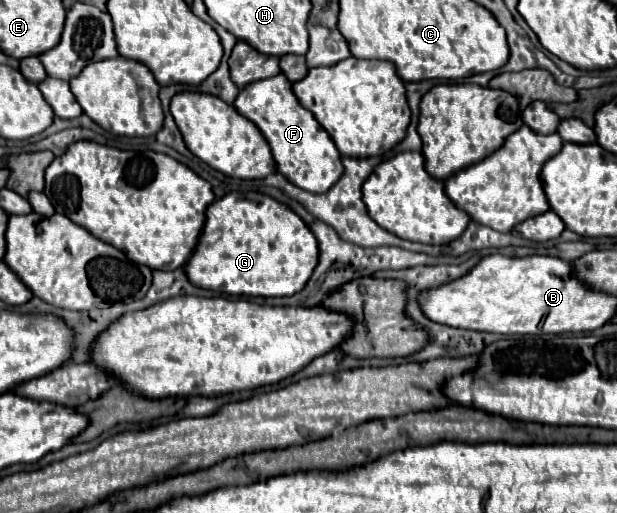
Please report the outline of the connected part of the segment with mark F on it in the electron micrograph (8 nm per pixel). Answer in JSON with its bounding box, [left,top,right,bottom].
[234,74,344,194]

